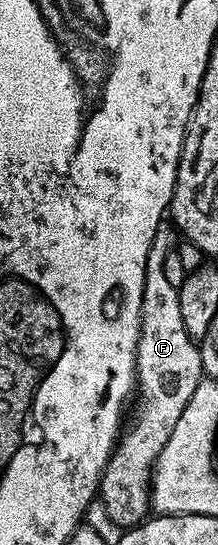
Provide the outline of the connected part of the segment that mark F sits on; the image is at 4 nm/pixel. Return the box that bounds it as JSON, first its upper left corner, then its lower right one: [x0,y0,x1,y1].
[99,221,201,529]

